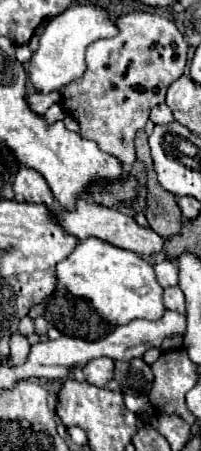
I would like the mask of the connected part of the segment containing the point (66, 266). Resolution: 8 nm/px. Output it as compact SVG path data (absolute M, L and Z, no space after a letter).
M98 238L80 240L74 252L56 266L58 282L76 296L92 302L94 310L112 324L128 324L136 318L158 320L166 312L162 302L162 288L156 282L154 270L148 260L130 250L116 248Z

